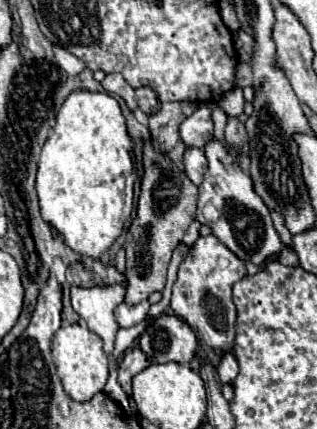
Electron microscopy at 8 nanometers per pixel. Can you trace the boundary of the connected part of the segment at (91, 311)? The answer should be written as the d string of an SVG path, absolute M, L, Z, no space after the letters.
M108 285L94 289L72 287L72 307L86 321L88 329L102 337L104 351L110 355L114 349L114 337L118 323L114 309L122 303L126 293L124 285Z

